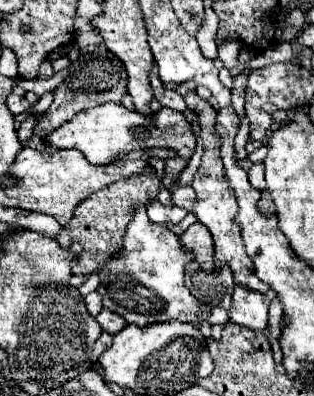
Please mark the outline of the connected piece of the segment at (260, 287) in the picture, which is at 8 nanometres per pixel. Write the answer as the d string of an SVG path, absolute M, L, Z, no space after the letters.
M189 92L185 96L185 102L191 110L199 112L199 118L201 118L201 138L203 138L203 158L201 158L201 166L195 174L195 180L193 180L193 188L197 192L197 202L193 206L193 214L197 216L199 222L203 222L207 226L207 230L211 232L213 236L213 242L215 242L215 264L217 266L229 266L231 272L233 272L233 278L235 278L235 284L241 284L241 286L247 286L255 292L261 292L261 294L267 294L269 286L265 282L261 282L255 274L253 274L253 264L249 260L249 256L245 254L245 246L243 246L243 240L241 240L241 228L237 226L237 222L233 220L235 212L237 212L237 200L233 198L233 192L229 190L227 182L225 182L225 176L223 176L223 166L221 166L221 138L217 134L217 112L207 104L207 100L199 98L195 92Z

